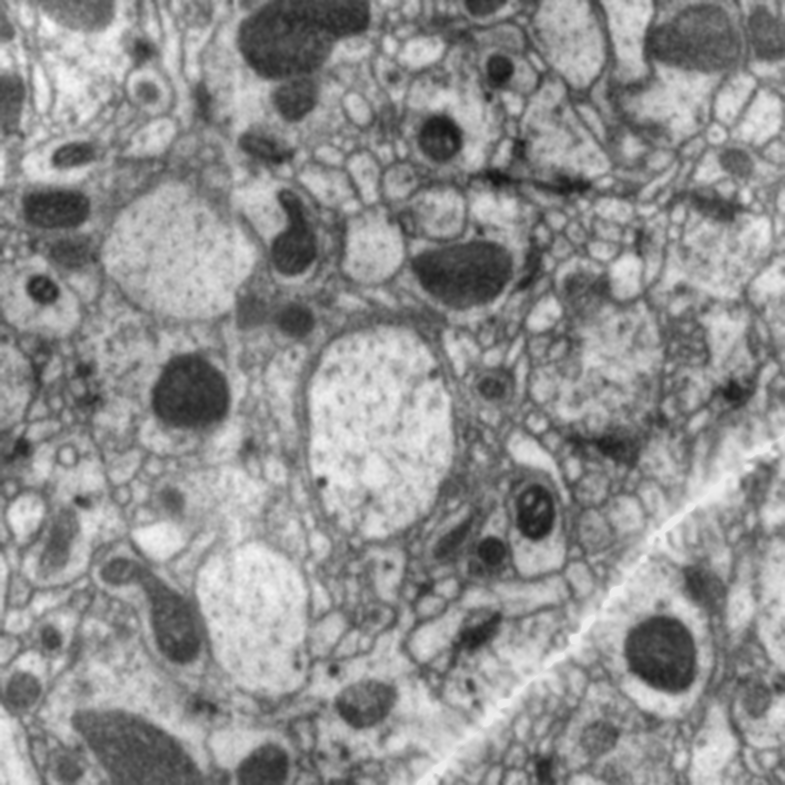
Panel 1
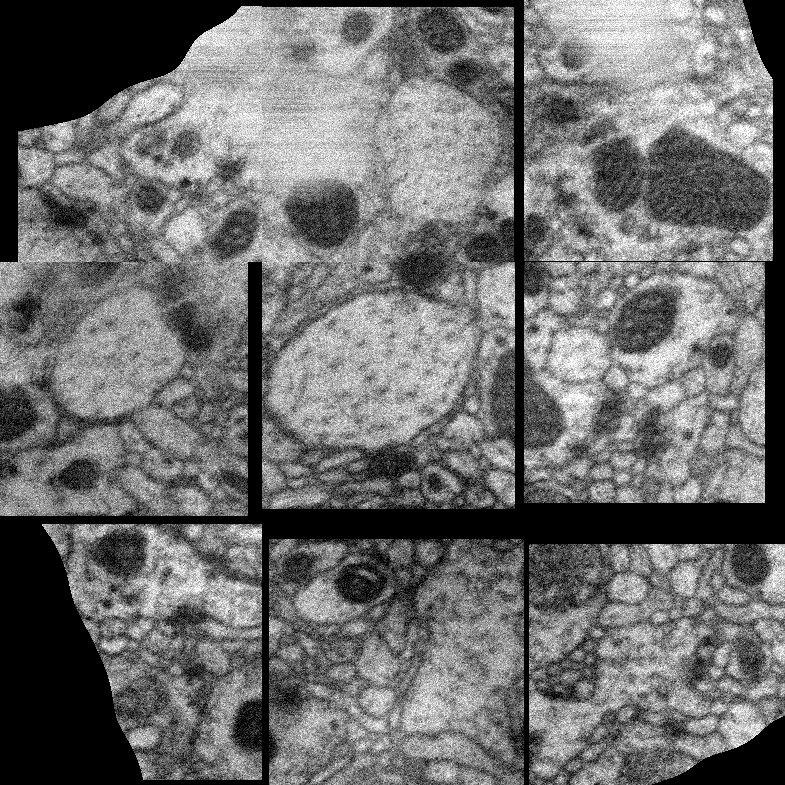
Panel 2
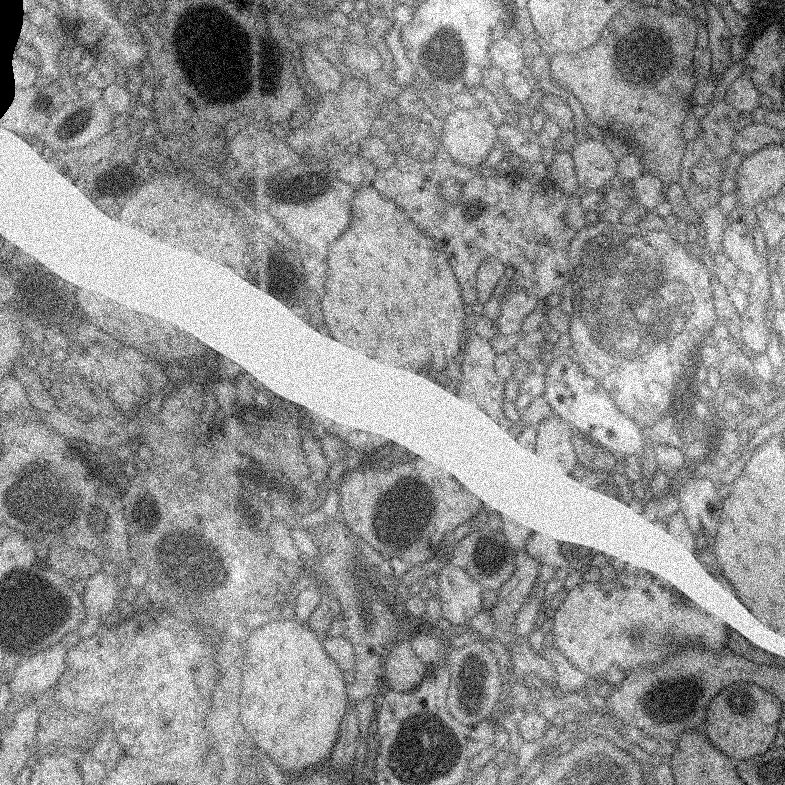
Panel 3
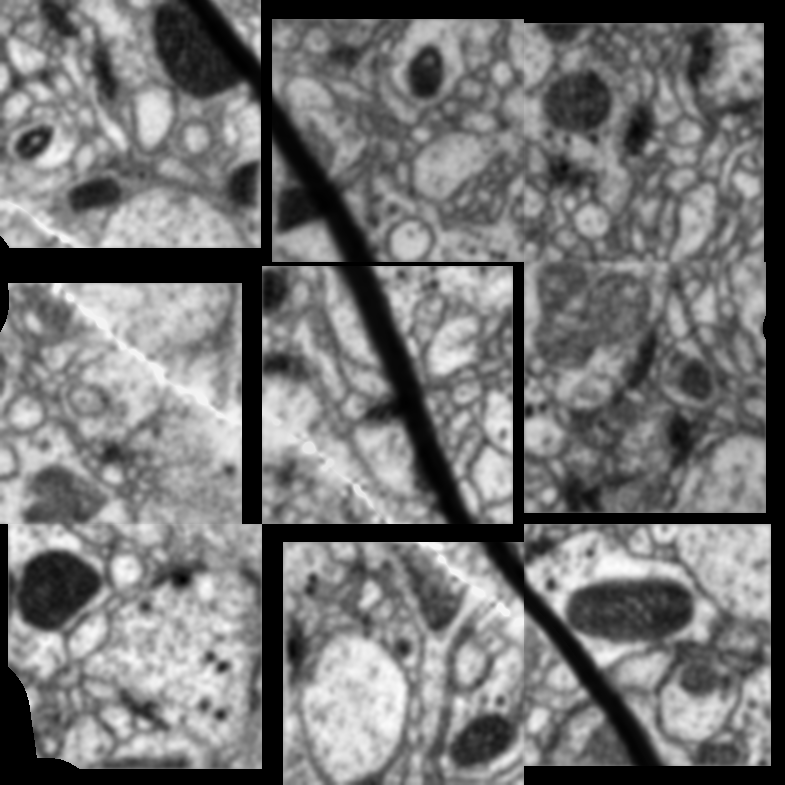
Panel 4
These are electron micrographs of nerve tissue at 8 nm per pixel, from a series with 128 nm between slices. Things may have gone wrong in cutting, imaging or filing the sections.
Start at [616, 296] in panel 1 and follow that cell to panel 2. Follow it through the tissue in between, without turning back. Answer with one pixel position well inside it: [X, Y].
[631, 590]

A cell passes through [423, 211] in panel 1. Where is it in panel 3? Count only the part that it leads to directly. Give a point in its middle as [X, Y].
[470, 134]

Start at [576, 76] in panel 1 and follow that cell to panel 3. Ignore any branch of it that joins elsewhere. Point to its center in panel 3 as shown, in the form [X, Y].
[570, 1]

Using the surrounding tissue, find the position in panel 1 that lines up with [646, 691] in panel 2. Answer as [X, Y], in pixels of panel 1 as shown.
[734, 271]

